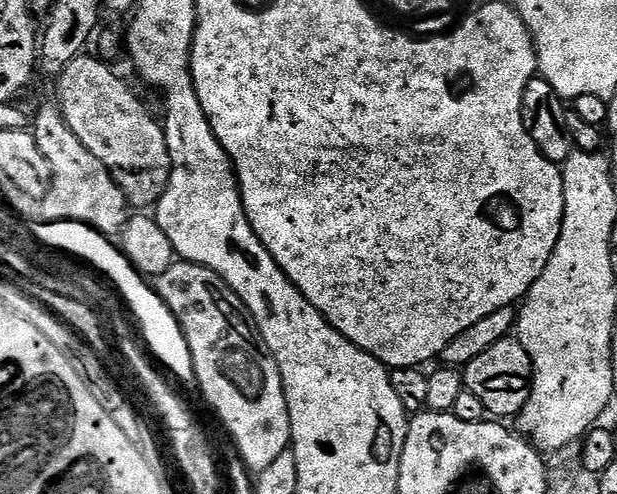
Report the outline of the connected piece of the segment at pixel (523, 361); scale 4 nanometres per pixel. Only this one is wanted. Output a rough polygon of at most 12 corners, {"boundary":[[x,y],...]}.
{"boundary":[[512,336],[464,366],[466,389],[493,419],[516,418],[533,364]]}

